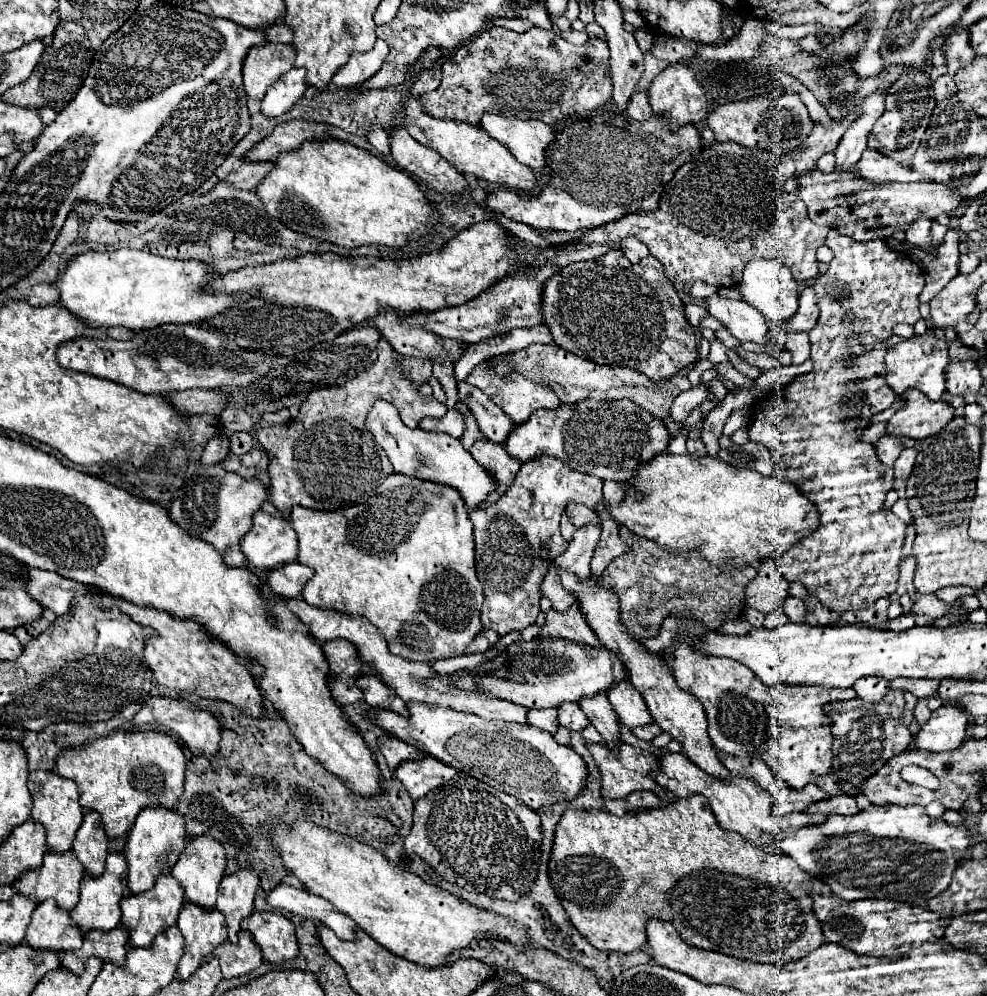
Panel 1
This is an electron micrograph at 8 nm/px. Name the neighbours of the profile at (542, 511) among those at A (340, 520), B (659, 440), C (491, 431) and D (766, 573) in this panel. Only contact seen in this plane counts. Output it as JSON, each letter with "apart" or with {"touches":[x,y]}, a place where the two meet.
{"A":{"touches":[475,569]},"B":{"touches":[565,464]},"C":"apart","D":"apart"}

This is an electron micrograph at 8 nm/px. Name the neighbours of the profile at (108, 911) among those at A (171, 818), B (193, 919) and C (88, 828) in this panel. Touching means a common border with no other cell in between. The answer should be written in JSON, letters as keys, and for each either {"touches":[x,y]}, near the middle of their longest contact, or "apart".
{"A":{"touches":[126,871]},"B":"apart","C":{"touches":[103,869]}}

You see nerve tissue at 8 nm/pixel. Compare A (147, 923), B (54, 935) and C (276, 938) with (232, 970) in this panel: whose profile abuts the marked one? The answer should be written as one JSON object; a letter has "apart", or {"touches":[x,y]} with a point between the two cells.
{"A":"apart","B":"apart","C":{"touches":[254,941]}}

